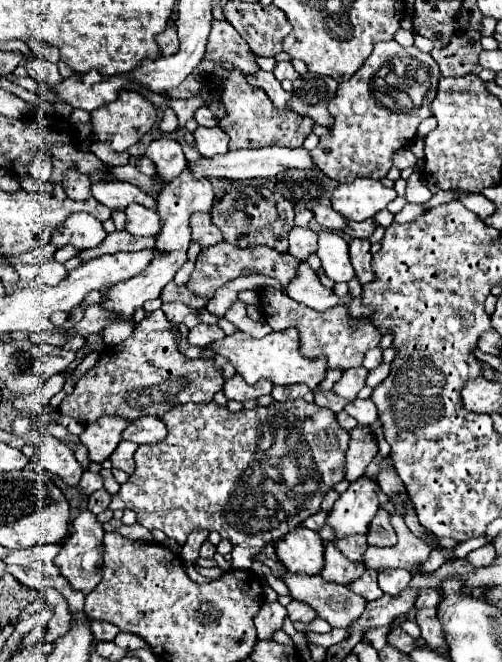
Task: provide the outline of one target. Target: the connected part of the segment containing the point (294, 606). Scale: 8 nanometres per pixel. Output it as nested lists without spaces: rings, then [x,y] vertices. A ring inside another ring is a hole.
[[[291,601],[287,605],[287,611],[289,611],[289,619],[295,623],[295,621],[301,621],[301,623],[311,623],[316,618],[317,614],[313,607],[309,603],[303,603],[303,601]]]

